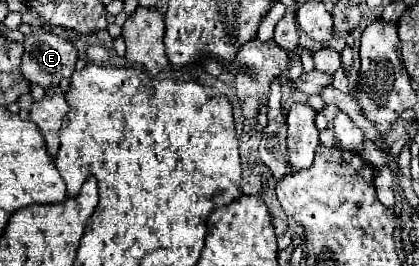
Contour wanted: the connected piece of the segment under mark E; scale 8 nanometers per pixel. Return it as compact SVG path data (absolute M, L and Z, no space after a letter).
M38 31L24 39L22 75L44 89L56 89L60 79L70 79L78 59L76 47L54 33Z

